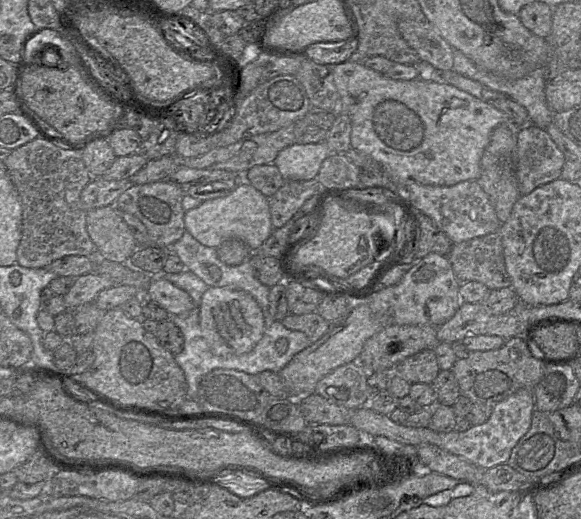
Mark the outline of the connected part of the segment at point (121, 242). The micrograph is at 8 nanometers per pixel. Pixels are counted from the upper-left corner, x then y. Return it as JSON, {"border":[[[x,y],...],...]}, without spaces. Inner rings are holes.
{"border":[[[114,205],[87,211],[86,229],[104,260],[127,263],[138,248],[132,231]]]}

